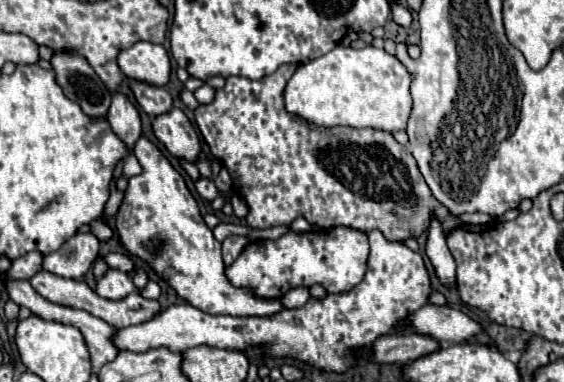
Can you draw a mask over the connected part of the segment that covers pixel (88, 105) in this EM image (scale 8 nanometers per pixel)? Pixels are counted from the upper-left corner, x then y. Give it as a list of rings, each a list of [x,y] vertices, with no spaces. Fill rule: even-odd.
[[[55,54],[51,58],[57,82],[65,96],[77,102],[87,116],[101,118],[107,116],[111,104],[111,92],[105,88],[101,78],[89,62],[79,54]]]

